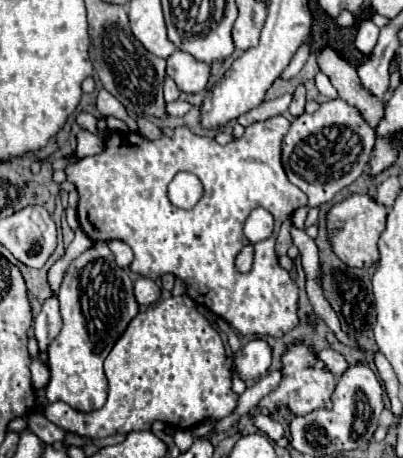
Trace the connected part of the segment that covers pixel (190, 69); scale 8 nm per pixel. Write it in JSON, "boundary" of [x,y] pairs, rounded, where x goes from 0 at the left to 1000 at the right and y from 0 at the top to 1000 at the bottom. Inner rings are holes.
{"boundary":[[[437,109],[412,131],[412,162],[452,201],[501,201],[521,170],[521,144],[486,135],[471,118]]]}

